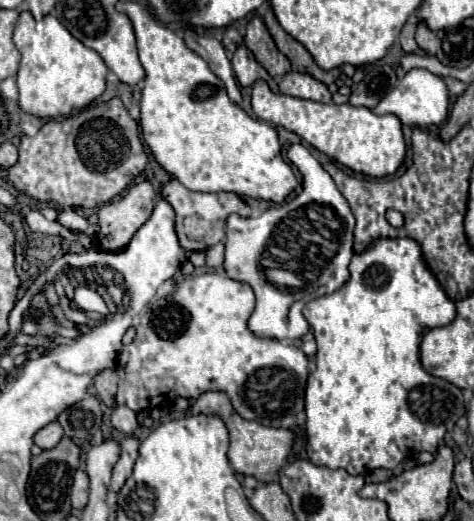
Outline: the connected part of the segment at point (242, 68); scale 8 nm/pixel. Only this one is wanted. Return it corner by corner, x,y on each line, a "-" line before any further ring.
239,46
235,50
235,54
231,58
231,64
233,64
235,76
237,76
241,86
251,86
255,80
265,80
271,86
271,90
277,90
275,80
267,74
267,70
261,64
257,64
253,54
245,46

